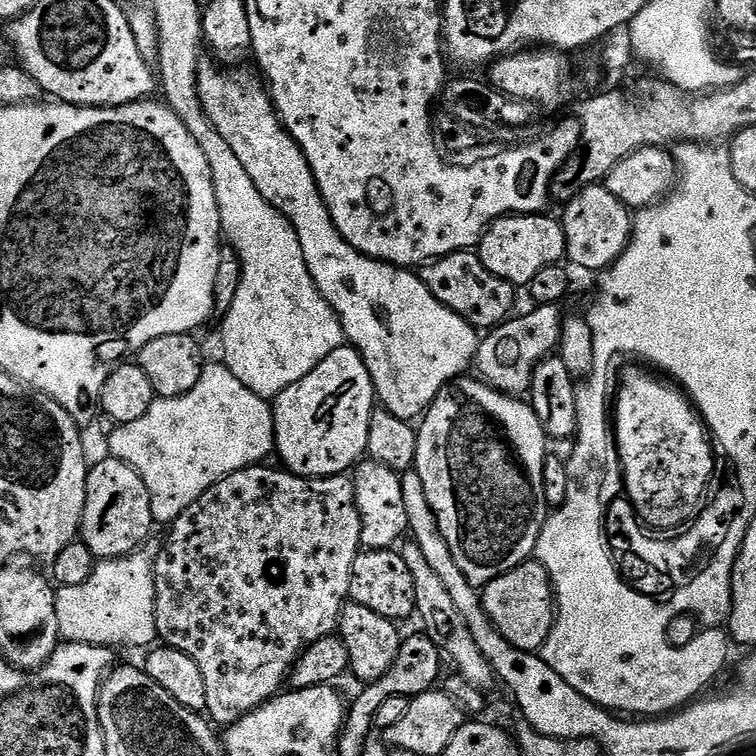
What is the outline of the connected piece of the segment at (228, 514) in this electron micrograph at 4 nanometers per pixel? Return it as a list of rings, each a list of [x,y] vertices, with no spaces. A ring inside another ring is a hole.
[[[268,466],[243,468],[210,486],[210,490],[206,490],[206,494],[202,494],[194,506],[172,521],[167,529],[168,541],[164,548],[162,544],[156,558],[156,635],[167,647],[182,650],[182,654],[190,654],[190,658],[198,662],[198,670],[202,670],[202,679],[206,682],[206,716],[216,726],[238,722],[255,708],[262,707],[266,701],[279,696],[301,652],[318,642],[318,638],[331,636],[339,629],[340,615],[349,599],[354,558],[362,550],[356,486],[347,475],[313,478],[294,476],[279,467],[264,467]]]

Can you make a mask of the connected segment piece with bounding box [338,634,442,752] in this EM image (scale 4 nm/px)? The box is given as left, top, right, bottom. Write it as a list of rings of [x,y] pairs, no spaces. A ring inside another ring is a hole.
[[[405,635],[400,642],[398,658],[394,658],[390,670],[386,670],[386,674],[382,674],[382,678],[378,678],[373,684],[363,685],[363,687],[359,689],[361,692],[357,694],[356,701],[354,701],[353,704],[351,701],[351,703],[347,705],[344,729],[340,732],[338,739],[338,744],[341,749],[343,747],[349,748],[352,752],[360,752],[363,750],[364,743],[368,740],[368,735],[374,732],[378,706],[382,706],[382,702],[386,702],[386,698],[394,698],[395,696],[411,698],[423,692],[431,692],[441,683],[441,650],[438,645],[432,641],[431,635],[423,635],[424,636]]]

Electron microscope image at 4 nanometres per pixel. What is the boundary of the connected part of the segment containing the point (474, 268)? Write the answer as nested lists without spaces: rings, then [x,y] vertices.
[[[475,251],[455,252],[429,260],[418,272],[422,283],[450,310],[454,310],[466,323],[477,330],[499,328],[513,315],[517,289],[498,274],[490,274]]]

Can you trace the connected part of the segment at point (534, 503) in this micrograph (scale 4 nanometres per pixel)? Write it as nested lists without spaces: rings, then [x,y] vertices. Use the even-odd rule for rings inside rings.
[[[453,378],[449,380],[448,385],[436,395],[434,402],[419,421],[416,433],[418,450],[416,451],[414,471],[418,474],[418,478],[422,478],[422,486],[426,486],[426,502],[430,502],[430,510],[434,510],[434,518],[438,518],[442,538],[446,538],[446,542],[450,546],[450,554],[454,554],[454,562],[458,562],[458,570],[462,570],[462,574],[466,574],[466,578],[473,584],[483,586],[489,584],[494,578],[506,574],[511,568],[517,568],[535,553],[539,532],[543,528],[546,513],[549,511],[542,486],[542,470],[550,455],[550,449],[548,449],[550,437],[527,399],[499,392],[498,389],[485,384],[483,379],[468,379]]]

